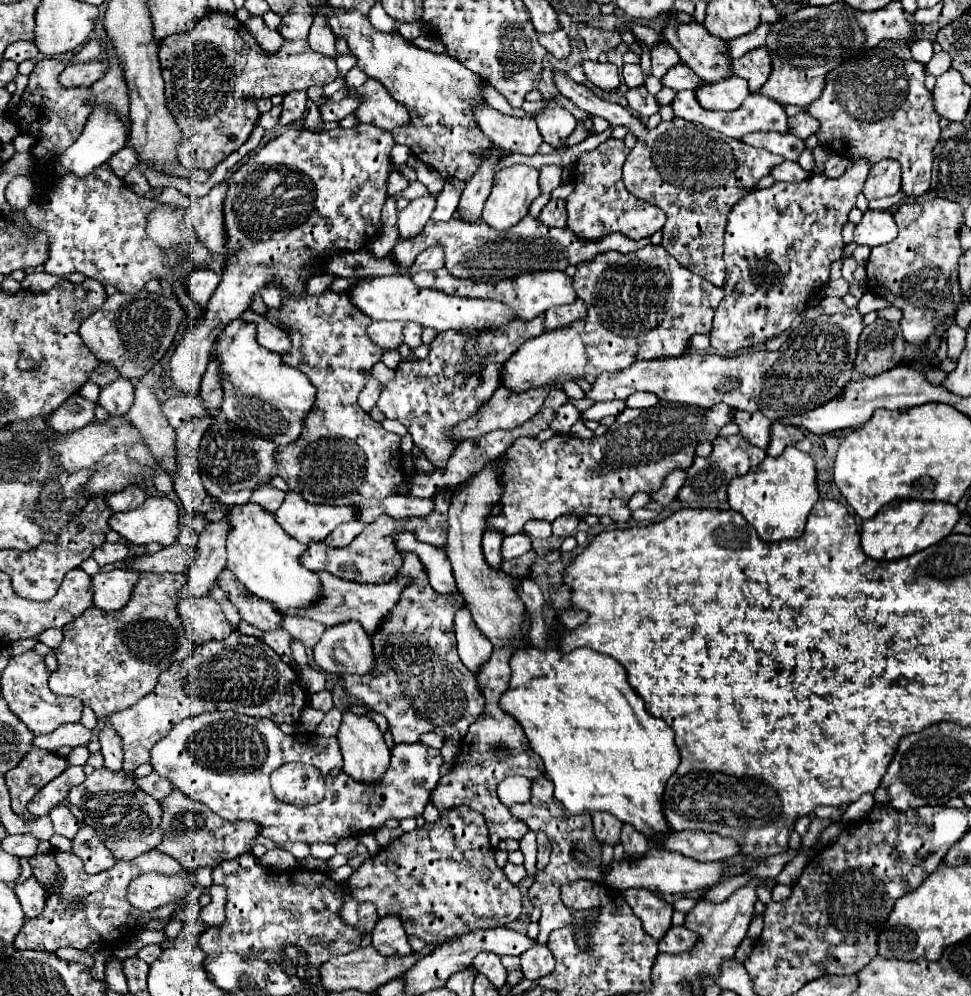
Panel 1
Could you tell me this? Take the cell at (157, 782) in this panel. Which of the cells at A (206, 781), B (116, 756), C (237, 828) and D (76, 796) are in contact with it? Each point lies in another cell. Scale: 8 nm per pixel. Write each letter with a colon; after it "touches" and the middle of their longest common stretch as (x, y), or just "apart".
A: touches (166, 778)
B: apart
C: touches (168, 795)
D: touches (144, 791)

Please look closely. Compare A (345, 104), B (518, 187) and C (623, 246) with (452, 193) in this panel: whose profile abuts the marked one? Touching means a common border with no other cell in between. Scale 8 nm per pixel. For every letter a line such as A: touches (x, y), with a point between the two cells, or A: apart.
A: apart
B: apart
C: touches (441, 221)

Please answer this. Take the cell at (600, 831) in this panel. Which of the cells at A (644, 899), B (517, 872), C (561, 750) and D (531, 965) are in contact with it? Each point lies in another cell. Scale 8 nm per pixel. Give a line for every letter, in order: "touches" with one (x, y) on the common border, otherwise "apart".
A: apart
B: apart
C: touches (609, 813)
D: apart

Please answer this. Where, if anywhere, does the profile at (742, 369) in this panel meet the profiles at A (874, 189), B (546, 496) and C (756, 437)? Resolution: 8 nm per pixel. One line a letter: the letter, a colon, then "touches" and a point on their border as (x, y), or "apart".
A: apart
B: touches (699, 406)
C: touches (756, 411)

